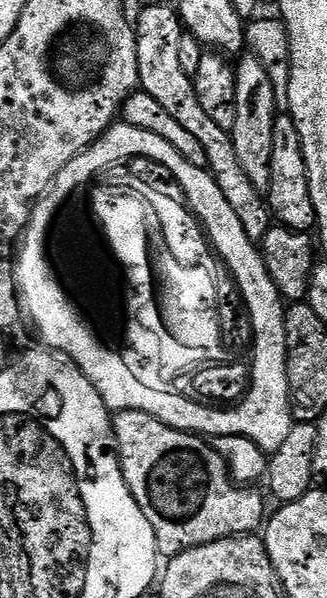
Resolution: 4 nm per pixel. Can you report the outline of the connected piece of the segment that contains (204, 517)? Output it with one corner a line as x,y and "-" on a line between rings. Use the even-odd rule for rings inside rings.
140,410
114,412
112,423
118,461
126,485
136,498
140,510
144,510
144,518
152,522
158,551
163,557
178,556
196,546
204,546
208,542
216,542
229,536
249,536
263,527
268,516
267,497
254,496
253,487
239,486
230,475
225,458
215,450
213,443
195,436
193,432
172,430
164,426
164,422
152,418
152,414
144,414

